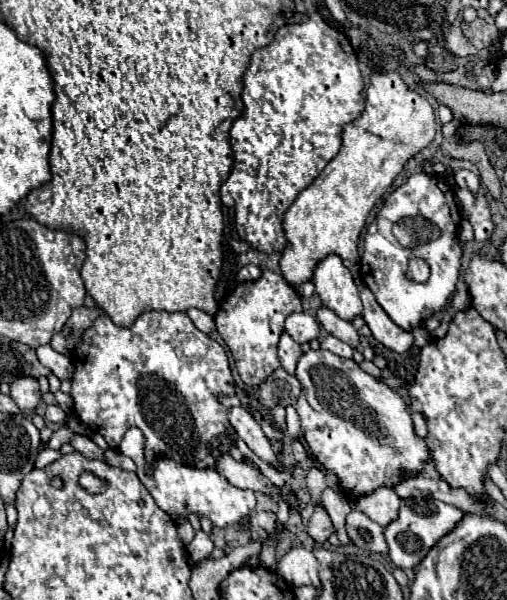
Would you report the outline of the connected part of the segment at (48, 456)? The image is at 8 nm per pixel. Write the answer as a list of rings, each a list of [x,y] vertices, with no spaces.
[[[43,449],[41,453],[39,453],[39,457],[37,457],[37,461],[35,461],[35,467],[37,469],[43,469],[43,467],[47,467],[47,465],[51,465],[53,461],[57,461],[61,457],[61,451],[53,451],[53,449]]]

